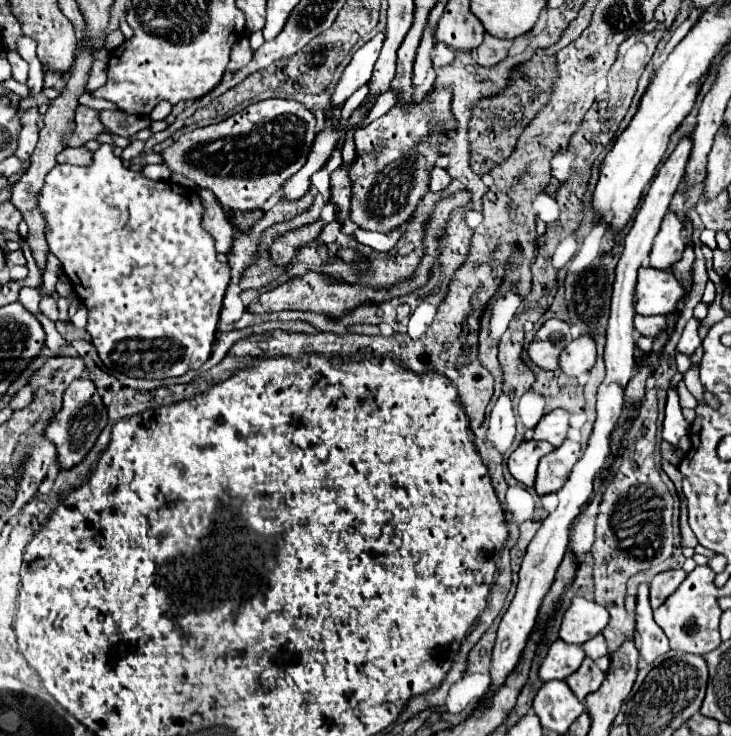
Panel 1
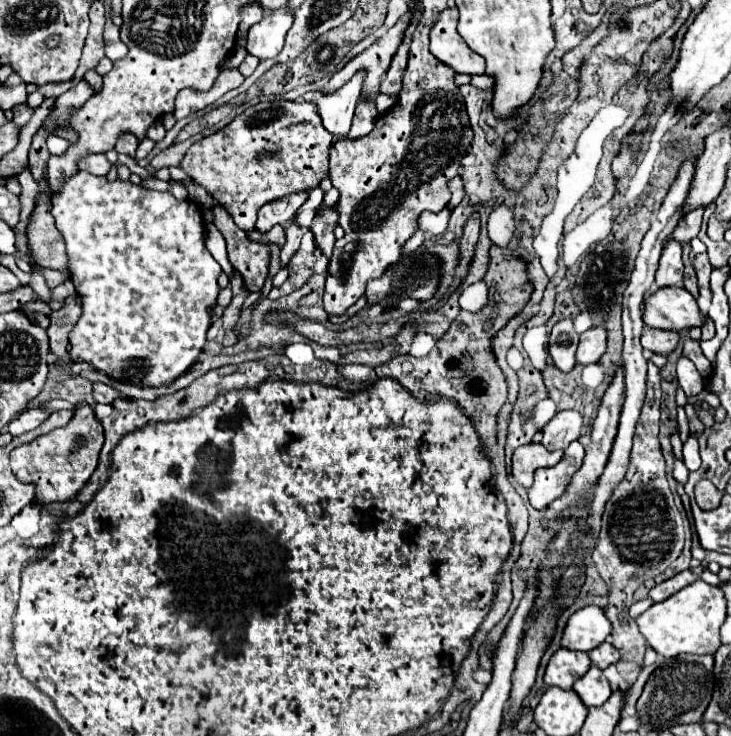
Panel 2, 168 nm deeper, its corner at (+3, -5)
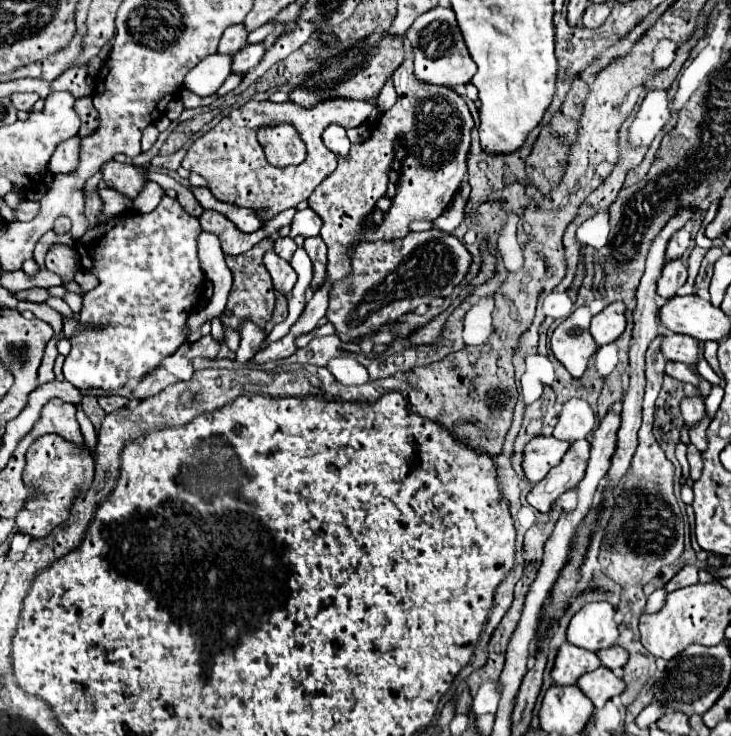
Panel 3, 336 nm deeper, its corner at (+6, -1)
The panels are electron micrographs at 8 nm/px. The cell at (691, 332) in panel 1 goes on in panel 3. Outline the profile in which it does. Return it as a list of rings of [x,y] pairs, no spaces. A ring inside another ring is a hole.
[[[692,396],[692,398],[682,398],[682,416],[684,416],[684,422],[686,422],[686,428],[688,432],[700,424],[700,420],[706,416],[706,410],[704,410],[704,402],[698,398],[698,396]]]

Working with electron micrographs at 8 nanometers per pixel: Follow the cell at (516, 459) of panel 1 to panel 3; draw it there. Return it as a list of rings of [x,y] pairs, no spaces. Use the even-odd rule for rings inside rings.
[[[536,436],[526,444],[524,450],[524,474],[530,482],[540,482],[550,468],[562,462],[562,456],[568,452],[572,442],[558,440],[554,436]]]

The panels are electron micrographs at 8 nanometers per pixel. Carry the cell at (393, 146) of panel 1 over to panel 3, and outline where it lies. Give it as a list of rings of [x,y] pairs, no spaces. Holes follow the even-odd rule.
[[[410,48],[404,64],[394,72],[392,82],[398,94],[396,104],[372,126],[370,138],[352,146],[348,160],[338,160],[338,168],[308,198],[310,208],[324,222],[320,236],[328,246],[328,278],[314,292],[290,332],[278,342],[272,342],[266,350],[256,352],[254,358],[250,358],[252,364],[282,360],[298,350],[296,338],[312,332],[316,322],[326,314],[332,282],[350,274],[350,246],[362,240],[404,238],[410,232],[408,224],[412,220],[436,220],[448,208],[464,180],[470,130],[474,126],[466,102],[450,88],[416,82]],[[400,136],[406,140],[406,156],[402,160],[396,158],[394,150]],[[380,198],[390,200],[390,210],[382,212],[376,208]],[[376,212],[380,212],[380,216],[376,216]]]

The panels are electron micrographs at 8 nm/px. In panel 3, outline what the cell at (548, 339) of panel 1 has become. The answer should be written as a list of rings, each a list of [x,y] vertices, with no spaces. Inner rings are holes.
[[[582,306],[570,314],[552,334],[550,338],[550,348],[552,354],[566,366],[566,370],[574,376],[580,378],[586,368],[588,360],[600,346],[596,346],[588,326],[592,320],[590,308]]]

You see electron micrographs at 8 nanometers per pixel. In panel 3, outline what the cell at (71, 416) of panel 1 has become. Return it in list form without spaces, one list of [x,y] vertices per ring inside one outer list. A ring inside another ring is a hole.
[[[46,434],[38,438],[28,448],[26,470],[24,470],[24,482],[28,484],[28,488],[32,488],[38,494],[32,496],[26,502],[24,510],[18,512],[16,532],[28,534],[36,540],[46,538],[56,526],[60,526],[68,518],[74,498],[88,490],[92,478],[94,478],[94,460],[88,450],[72,446],[70,442],[66,442],[56,434]]]

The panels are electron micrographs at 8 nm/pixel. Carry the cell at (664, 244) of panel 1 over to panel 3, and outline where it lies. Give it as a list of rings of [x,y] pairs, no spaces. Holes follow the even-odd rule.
[[[672,260],[664,266],[662,270],[662,276],[658,280],[658,294],[664,298],[664,300],[670,300],[676,296],[678,288],[684,286],[688,278],[688,270],[682,266],[680,260]]]

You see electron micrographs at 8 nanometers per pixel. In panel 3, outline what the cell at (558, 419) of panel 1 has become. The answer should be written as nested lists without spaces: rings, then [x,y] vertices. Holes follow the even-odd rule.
[[[572,398],[562,406],[562,412],[558,416],[558,424],[552,436],[574,442],[574,440],[586,438],[594,430],[594,424],[596,424],[596,414],[590,408],[590,404],[586,400]]]

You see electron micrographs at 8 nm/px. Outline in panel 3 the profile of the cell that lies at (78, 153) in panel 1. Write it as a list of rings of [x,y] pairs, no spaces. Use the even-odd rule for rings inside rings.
[[[110,160],[102,166],[104,182],[108,188],[118,190],[122,196],[134,200],[146,186],[148,176],[136,170],[132,164],[120,164],[116,160]]]

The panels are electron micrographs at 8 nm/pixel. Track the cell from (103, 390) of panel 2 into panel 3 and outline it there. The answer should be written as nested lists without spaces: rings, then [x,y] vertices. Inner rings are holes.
[[[102,396],[102,398],[98,398],[98,402],[100,402],[100,406],[104,408],[106,414],[112,414],[112,412],[124,408],[128,400],[122,398],[122,396]]]

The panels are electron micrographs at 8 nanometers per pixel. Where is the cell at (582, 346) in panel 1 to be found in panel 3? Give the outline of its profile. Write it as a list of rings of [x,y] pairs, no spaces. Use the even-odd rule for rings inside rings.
[[[622,302],[608,304],[600,314],[592,318],[590,326],[590,332],[600,346],[614,342],[624,330],[626,330],[626,306]]]

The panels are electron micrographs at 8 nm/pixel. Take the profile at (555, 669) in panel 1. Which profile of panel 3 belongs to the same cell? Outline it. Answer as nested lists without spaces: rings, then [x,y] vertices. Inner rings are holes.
[[[570,642],[562,644],[552,668],[552,680],[560,686],[564,684],[576,684],[576,680],[584,672],[592,672],[600,666],[600,660],[594,652],[588,652],[584,648],[578,648]]]

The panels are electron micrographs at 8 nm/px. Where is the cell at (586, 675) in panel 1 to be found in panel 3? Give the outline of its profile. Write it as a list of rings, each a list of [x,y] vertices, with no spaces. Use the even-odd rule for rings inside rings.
[[[600,666],[594,672],[584,674],[578,680],[578,688],[592,700],[592,704],[596,708],[602,708],[610,698],[622,694],[624,688],[626,688],[626,684],[612,670]]]

